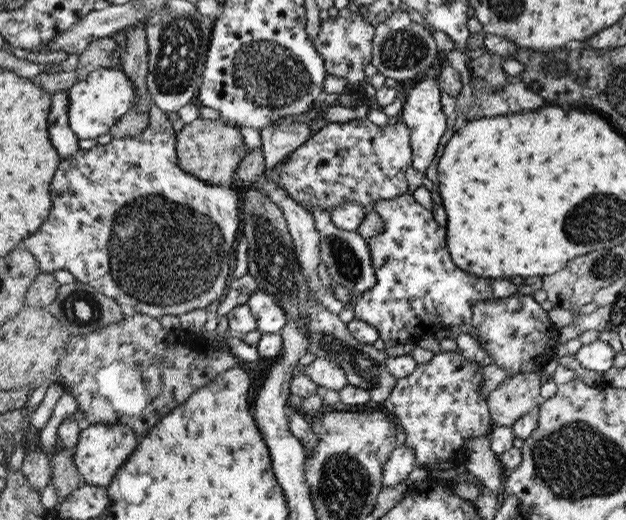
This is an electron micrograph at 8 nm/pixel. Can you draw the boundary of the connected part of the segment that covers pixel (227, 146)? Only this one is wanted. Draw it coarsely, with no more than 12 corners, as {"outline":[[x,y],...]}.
{"outline":[[199,117],[177,133],[179,166],[229,187],[248,151],[239,127]]}

